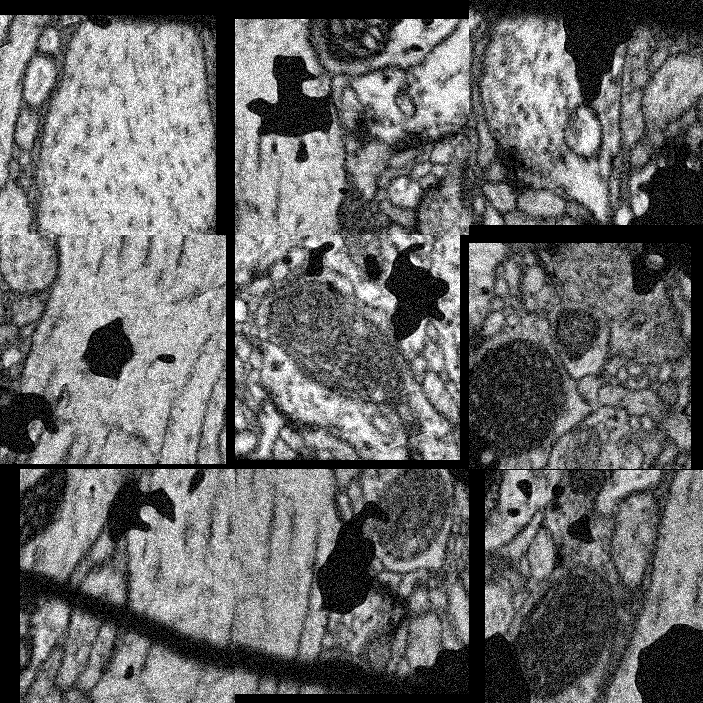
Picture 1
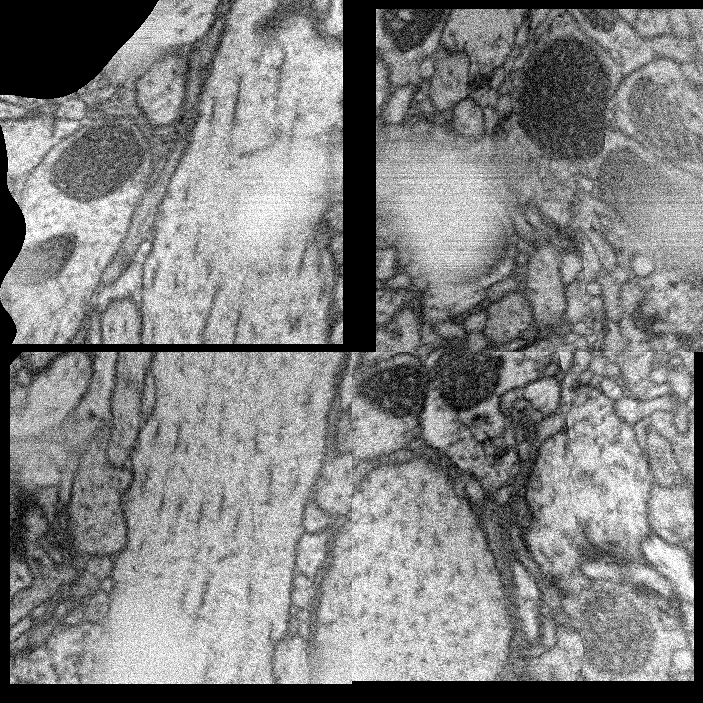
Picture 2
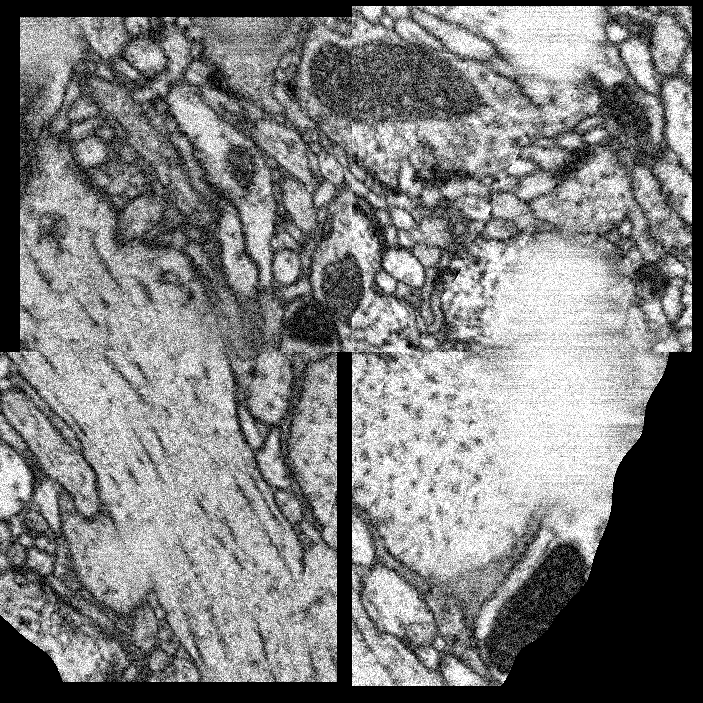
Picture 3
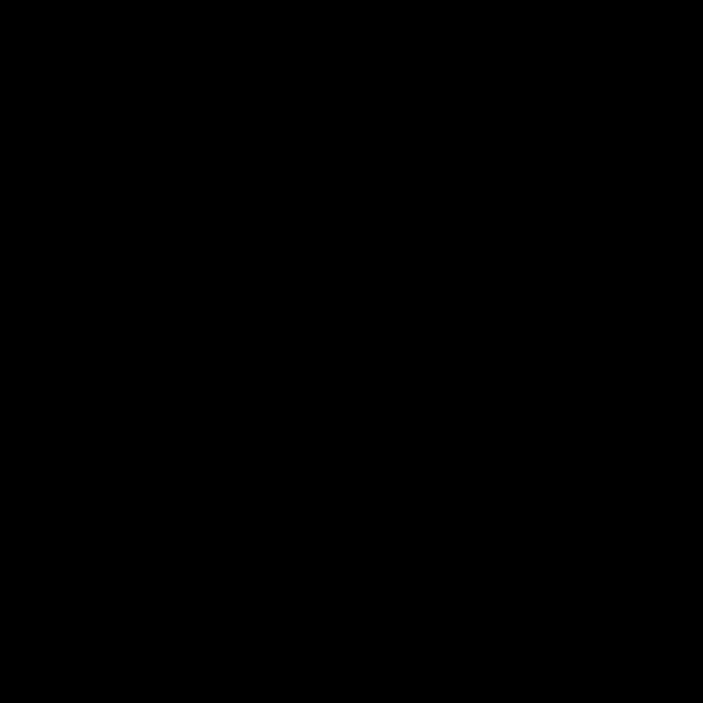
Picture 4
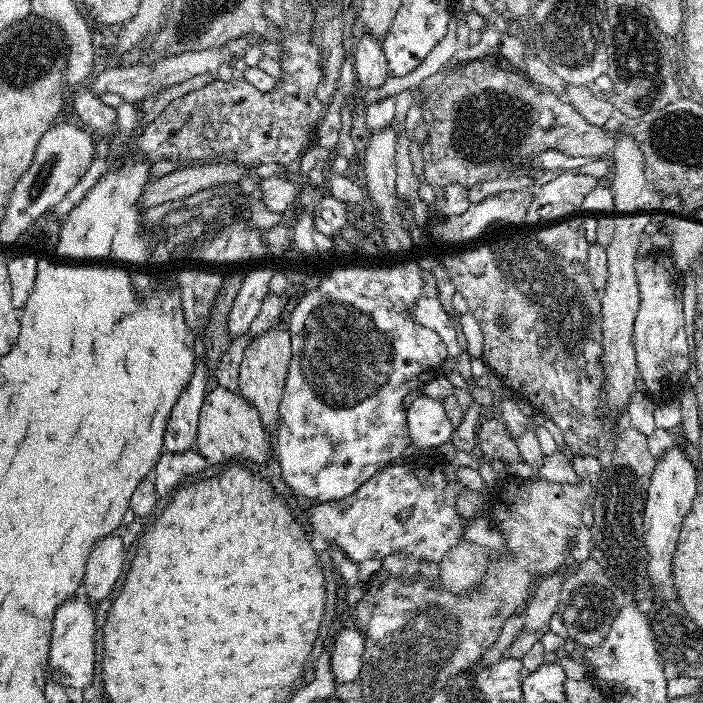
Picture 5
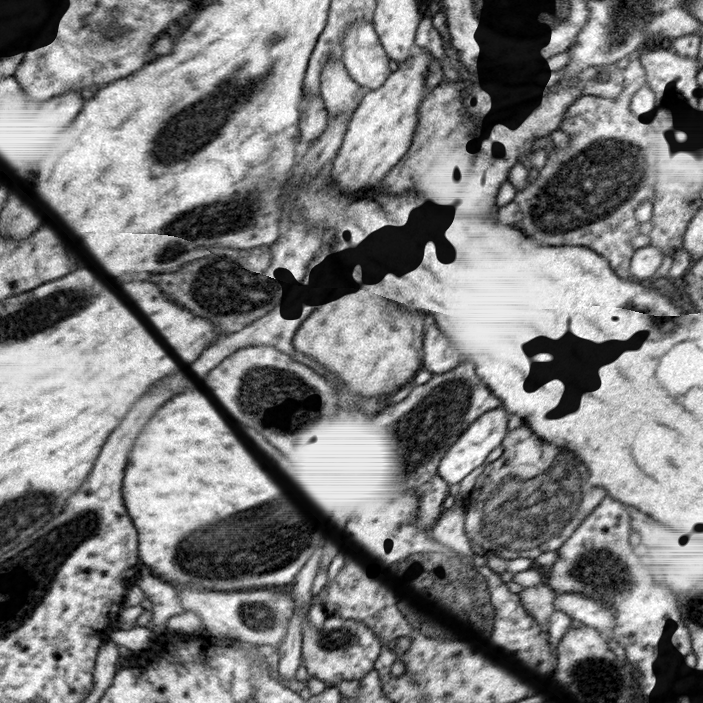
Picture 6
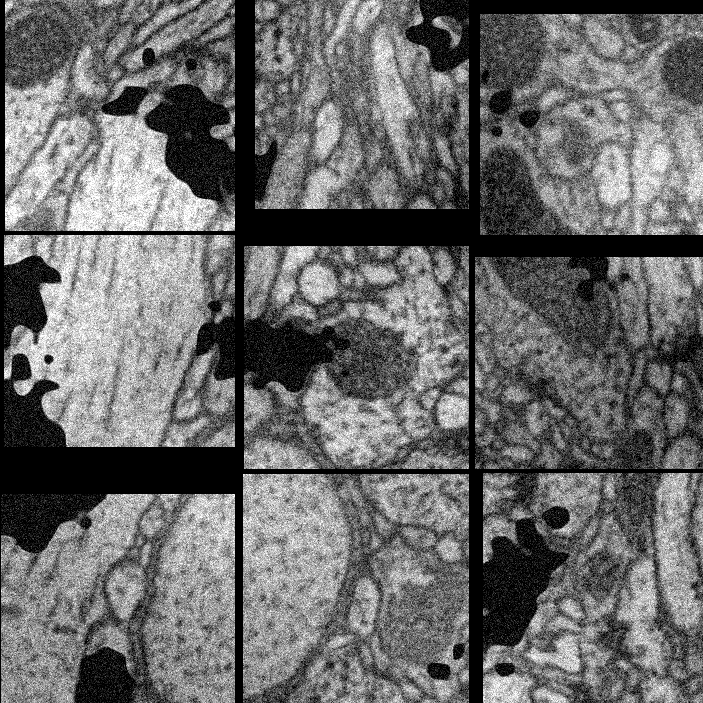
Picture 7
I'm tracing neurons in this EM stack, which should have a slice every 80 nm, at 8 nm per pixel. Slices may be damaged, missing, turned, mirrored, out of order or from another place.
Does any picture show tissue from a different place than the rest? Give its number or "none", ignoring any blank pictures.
6

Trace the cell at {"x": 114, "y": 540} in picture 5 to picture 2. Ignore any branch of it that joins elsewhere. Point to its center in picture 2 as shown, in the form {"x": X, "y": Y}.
{"x": 293, "y": 661}

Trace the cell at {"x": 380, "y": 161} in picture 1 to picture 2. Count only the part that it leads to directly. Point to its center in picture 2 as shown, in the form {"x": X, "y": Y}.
{"x": 451, "y": 83}

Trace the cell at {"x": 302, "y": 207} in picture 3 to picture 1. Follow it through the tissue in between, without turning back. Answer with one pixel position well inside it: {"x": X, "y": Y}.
{"x": 424, "y": 648}

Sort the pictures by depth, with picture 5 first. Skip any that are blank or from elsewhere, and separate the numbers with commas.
5, 7, 3, 2, 1

